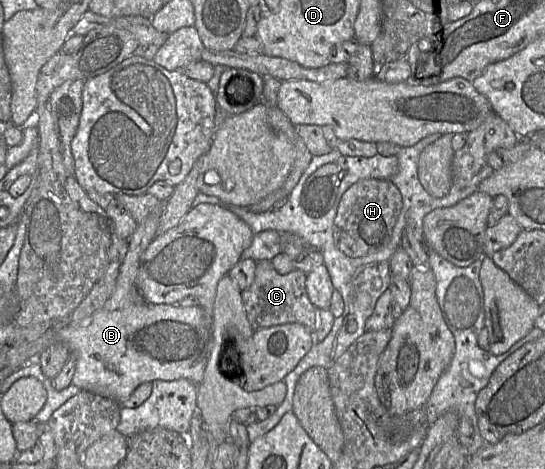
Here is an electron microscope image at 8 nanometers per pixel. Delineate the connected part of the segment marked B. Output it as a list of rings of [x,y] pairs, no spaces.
[[[158,203],[128,240],[129,249],[120,265],[119,276],[110,298],[79,325],[59,330],[56,342],[65,344],[76,358],[72,383],[116,400],[122,406],[142,383],[186,378],[199,386],[212,348],[212,317],[200,306],[151,304],[137,286],[140,259],[155,239],[165,203]]]

